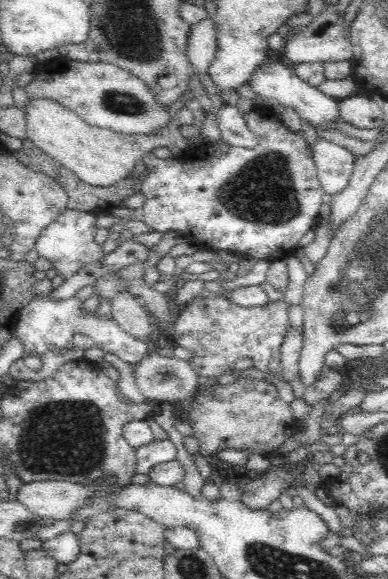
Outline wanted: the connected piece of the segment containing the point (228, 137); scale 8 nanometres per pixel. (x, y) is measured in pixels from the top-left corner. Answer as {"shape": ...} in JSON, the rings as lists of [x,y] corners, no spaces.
{"shape":[[[223,104],[216,114],[216,123],[225,143],[247,149],[253,149],[257,145],[258,137],[247,127],[237,106]]]}

